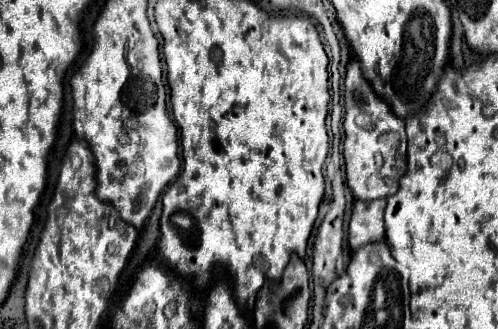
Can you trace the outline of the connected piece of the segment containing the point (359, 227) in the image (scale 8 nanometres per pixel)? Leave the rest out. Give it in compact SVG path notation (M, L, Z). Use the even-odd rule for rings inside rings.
M356 200L352 206L350 226L348 226L348 244L350 250L356 250L368 242L384 238L384 200L374 200L372 204Z

